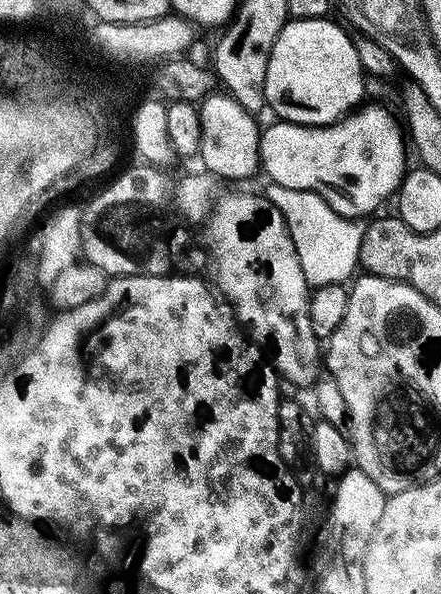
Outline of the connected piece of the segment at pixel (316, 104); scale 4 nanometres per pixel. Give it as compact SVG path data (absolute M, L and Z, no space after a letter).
M330 18L317 21L291 19L285 29L281 29L277 45L273 45L263 93L266 106L272 107L282 122L296 123L302 127L332 127L346 119L364 102L363 94L367 91L368 80L361 65L361 57L357 57L355 39L347 36L337 24L331 22Z

